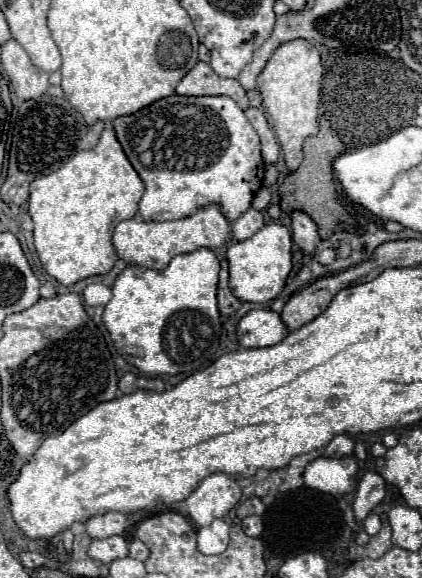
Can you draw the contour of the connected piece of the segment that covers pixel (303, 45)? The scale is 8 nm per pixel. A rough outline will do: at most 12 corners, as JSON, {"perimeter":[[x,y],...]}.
{"perimeter":[[306,39],[278,47],[258,77],[290,171],[318,133],[322,59]]}

